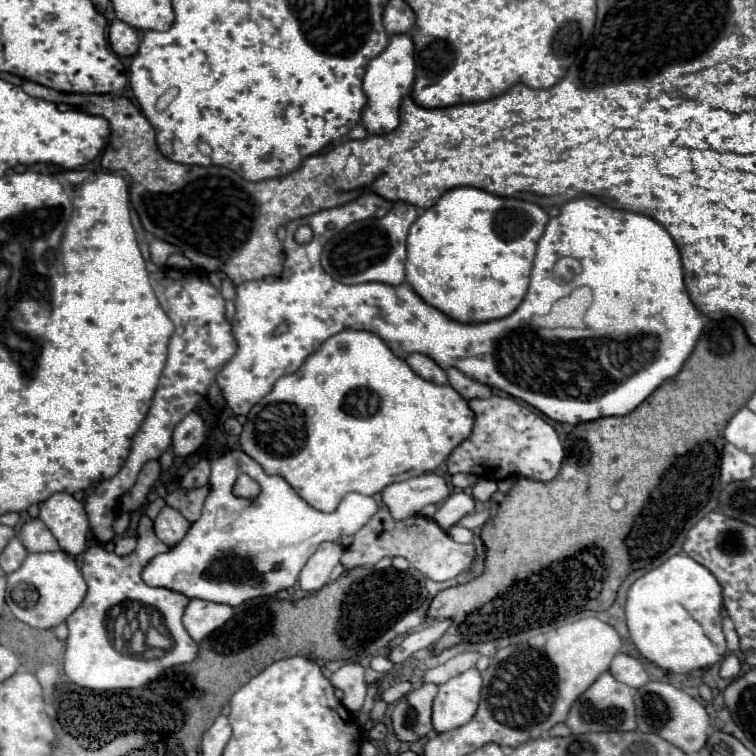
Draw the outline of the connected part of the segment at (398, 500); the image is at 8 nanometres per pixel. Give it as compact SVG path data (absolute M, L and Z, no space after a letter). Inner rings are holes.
M425 473L419 477L405 479L401 483L387 485L383 489L383 503L389 507L393 517L405 519L417 515L429 503L441 503L449 497L445 477L437 473Z

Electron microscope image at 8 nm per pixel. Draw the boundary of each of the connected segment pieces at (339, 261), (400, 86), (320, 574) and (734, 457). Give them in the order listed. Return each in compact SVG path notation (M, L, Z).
M397 201L393 209L381 219L367 219L349 225L335 235L321 253L323 269L339 283L367 283L379 281L387 285L401 285L405 281L405 241L411 223L417 219L417 207Z
M409 35L389 37L387 49L369 61L367 73L363 77L363 91L367 95L367 105L361 113L361 125L371 135L391 133L399 125L399 105L401 105L401 99L409 93L413 85L413 73L415 73L415 63L413 63L411 37Z
M321 543L313 557L305 563L299 573L299 585L303 591L317 591L329 583L333 567L339 563L343 547L339 543Z
M727 443L721 455L721 479L725 483L733 483L733 481L747 481L753 475L755 475L753 457Z

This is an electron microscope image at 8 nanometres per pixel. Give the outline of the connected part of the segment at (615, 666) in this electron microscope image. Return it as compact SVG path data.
M619 653L613 659L609 671L613 673L613 677L617 677L617 681L621 681L621 683L625 683L629 687L641 687L641 685L645 685L649 681L647 671L643 669L643 665L635 657L623 655L623 653Z

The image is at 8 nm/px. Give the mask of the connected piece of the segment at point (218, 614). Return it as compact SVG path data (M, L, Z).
M191 599L183 613L183 625L193 641L203 641L209 633L225 625L233 617L233 609L229 605Z

